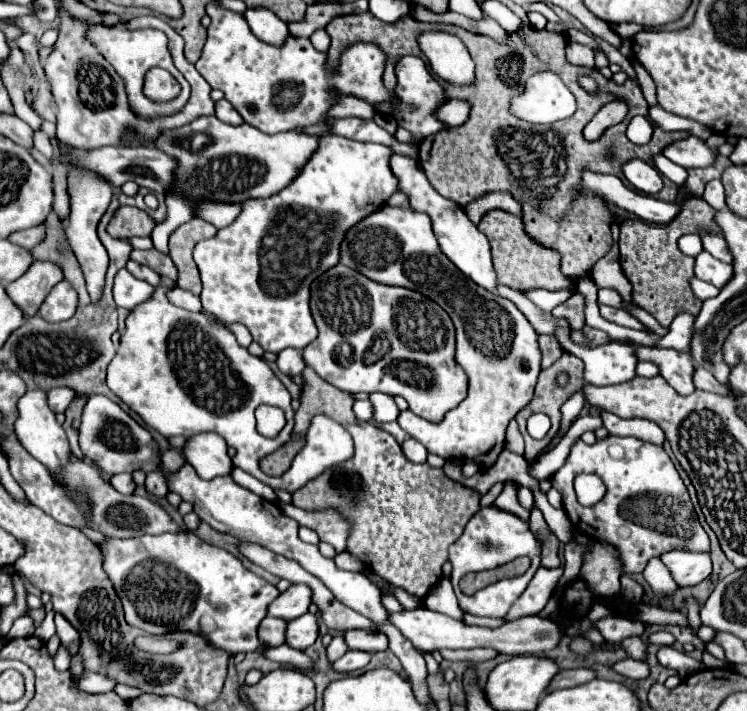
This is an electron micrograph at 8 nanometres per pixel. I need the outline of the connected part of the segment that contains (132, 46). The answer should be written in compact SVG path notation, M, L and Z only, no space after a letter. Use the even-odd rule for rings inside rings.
M91 26L89 38L99 46L101 54L113 64L113 68L125 80L129 104L131 104L133 112L137 112L139 116L145 116L145 118L153 118L153 116L167 116L167 114L173 114L173 112L183 108L183 104L189 98L189 84L181 76L181 72L173 66L171 54L167 50L167 36L161 30L133 30L131 32L131 30L125 30L125 28L119 28L119 26L113 26L113 28ZM151 68L165 68L175 76L175 80L181 84L181 92L179 92L177 98L167 100L167 102L155 102L155 100L151 100L143 94L143 78L145 78L145 72L149 72Z

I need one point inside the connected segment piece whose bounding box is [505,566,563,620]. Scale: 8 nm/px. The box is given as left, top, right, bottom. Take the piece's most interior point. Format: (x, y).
(535, 598)

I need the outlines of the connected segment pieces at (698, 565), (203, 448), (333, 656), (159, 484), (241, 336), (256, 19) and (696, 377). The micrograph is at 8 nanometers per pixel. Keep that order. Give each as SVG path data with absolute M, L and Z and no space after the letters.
M671 550L661 556L661 562L669 566L677 586L695 586L711 574L711 558L705 552Z
M197 434L191 436L183 448L187 462L197 470L205 480L227 476L233 470L231 458L227 454L227 444L217 434Z
M337 634L337 636L331 640L331 644L327 646L327 660L329 660L329 662L335 662L335 660L337 660L337 658L341 658L347 650L349 650L349 648L345 646L343 636L341 636L341 634Z
M161 470L155 472L155 474L149 474L149 476L147 476L147 480L145 480L145 488L147 488L149 494L163 498L163 496L169 492L163 476L165 476L165 474L161 474Z
M213 318L217 324L221 324L221 326L227 326L227 328L231 328L231 332L235 334L235 338L237 338L237 342L241 344L241 346L249 346L251 342L253 342L253 338L251 338L251 334L249 334L249 330L243 326L243 324L227 324L227 322L223 322L223 320L219 320L219 318Z
M251 8L251 10L247 10L243 16L245 16L251 32L253 32L259 40L263 40L263 42L267 42L267 44L273 44L273 46L281 48L281 44L285 44L285 40L291 36L287 24L285 24L283 20L279 20L279 18L277 18L271 10L267 10L267 8Z
M695 366L695 372L693 372L693 382L695 382L695 388L699 390L707 390L707 392L729 392L723 384L719 384L713 374L709 370L705 370L703 366Z

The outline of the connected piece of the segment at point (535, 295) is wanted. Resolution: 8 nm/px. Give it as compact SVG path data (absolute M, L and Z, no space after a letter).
M529 290L529 292L523 292L535 306L539 306L541 310L545 310L545 312L551 312L557 304L561 304L561 302L565 302L571 294L569 292L547 292L547 290Z

